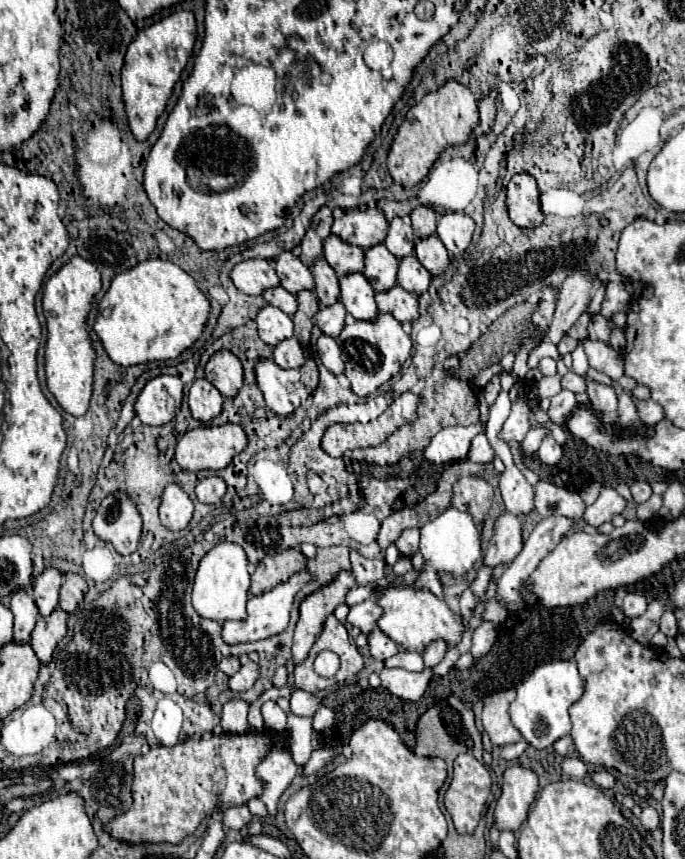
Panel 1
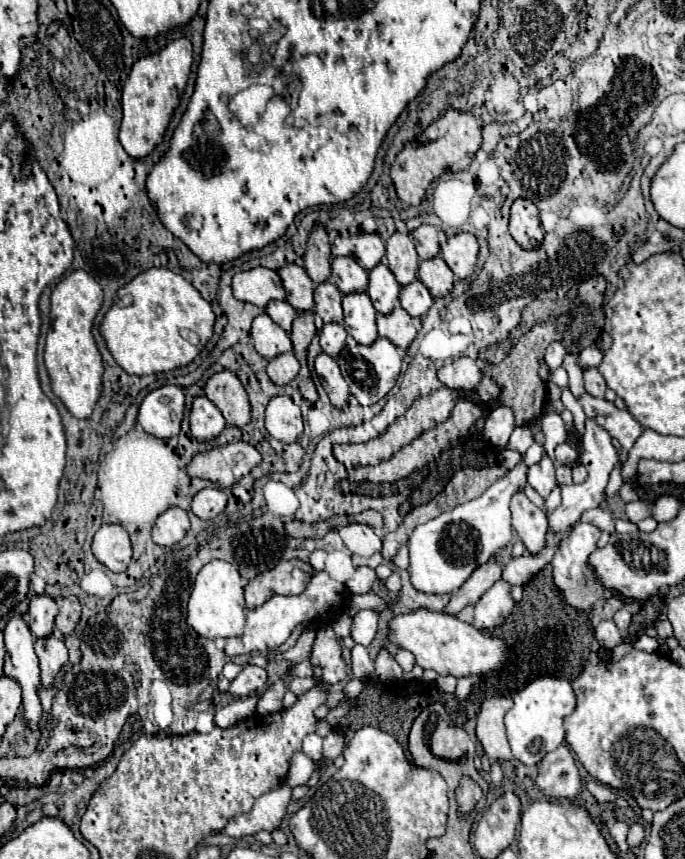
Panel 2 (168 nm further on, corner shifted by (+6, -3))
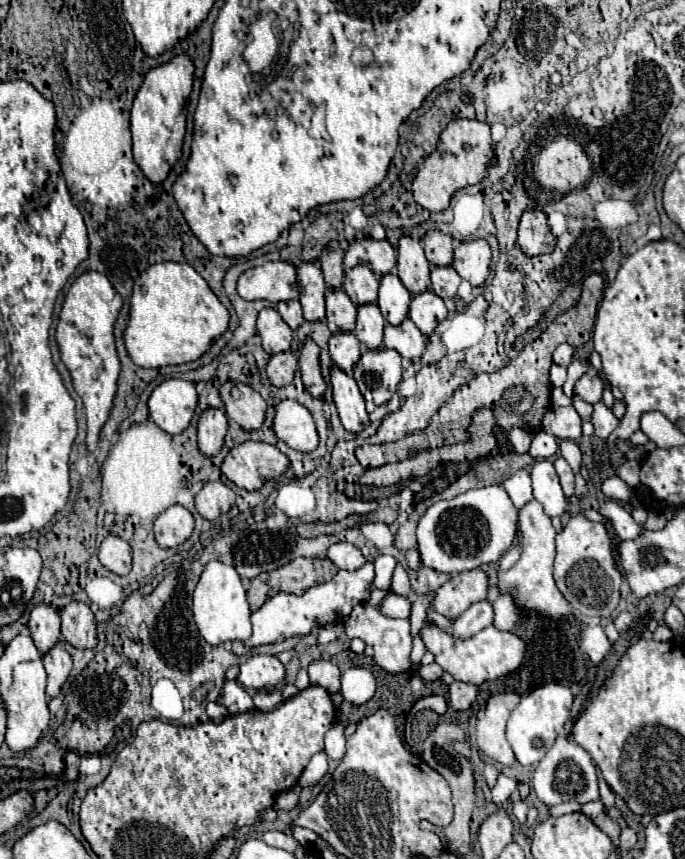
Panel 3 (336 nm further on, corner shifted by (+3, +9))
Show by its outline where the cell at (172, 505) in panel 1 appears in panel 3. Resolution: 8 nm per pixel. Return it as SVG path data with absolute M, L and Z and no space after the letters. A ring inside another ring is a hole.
M171 506L155 520L155 540L161 548L183 544L193 532L193 516L185 506Z

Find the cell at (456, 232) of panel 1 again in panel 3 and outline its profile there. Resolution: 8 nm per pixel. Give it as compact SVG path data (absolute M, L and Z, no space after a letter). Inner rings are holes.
M467 240L455 248L453 254L453 268L459 272L461 278L469 280L471 286L481 286L489 276L491 264L491 248L487 240Z

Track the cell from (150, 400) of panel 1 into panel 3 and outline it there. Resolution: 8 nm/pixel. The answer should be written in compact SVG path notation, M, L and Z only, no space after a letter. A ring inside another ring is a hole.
M165 380L149 396L149 418L169 434L181 434L197 408L195 386L187 380Z

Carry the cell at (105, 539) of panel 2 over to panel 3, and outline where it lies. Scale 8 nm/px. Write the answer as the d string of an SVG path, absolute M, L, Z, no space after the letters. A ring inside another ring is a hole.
M109 534L99 548L99 560L111 572L125 576L131 570L131 546L117 534Z

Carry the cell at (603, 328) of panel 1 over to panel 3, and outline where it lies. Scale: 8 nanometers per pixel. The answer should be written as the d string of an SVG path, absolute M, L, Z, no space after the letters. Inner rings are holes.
M573 358L573 362L571 362L571 364L569 364L569 368L567 368L569 378L567 378L565 386L563 386L563 392L565 392L567 396L571 396L571 390L573 390L573 386L575 386L575 382L577 382L585 372L589 372L589 370L593 370L593 366L589 364L589 360Z

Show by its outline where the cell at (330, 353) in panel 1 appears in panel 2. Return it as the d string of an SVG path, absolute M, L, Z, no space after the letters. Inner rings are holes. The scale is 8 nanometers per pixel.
M320 354L316 358L316 374L318 374L318 380L324 386L332 406L338 410L346 410L350 390L348 390L348 384L344 382L344 378L340 374L336 360L330 358L328 354Z

